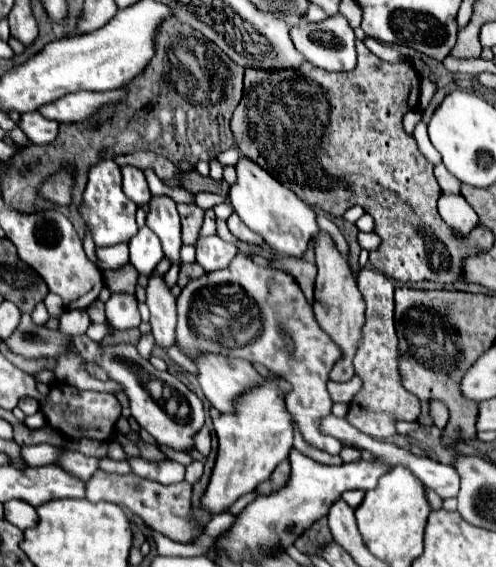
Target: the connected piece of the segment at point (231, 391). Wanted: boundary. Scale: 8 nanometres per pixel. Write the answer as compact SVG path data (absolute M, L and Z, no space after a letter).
M202 353L192 361L198 369L198 383L206 399L222 413L232 411L232 399L250 387L258 385L262 377L254 371L252 363L238 357Z

